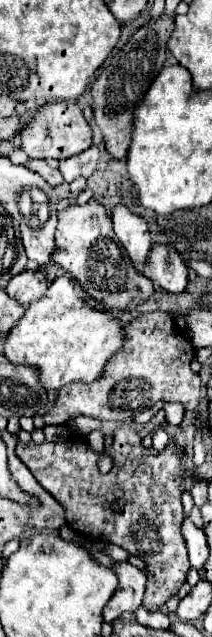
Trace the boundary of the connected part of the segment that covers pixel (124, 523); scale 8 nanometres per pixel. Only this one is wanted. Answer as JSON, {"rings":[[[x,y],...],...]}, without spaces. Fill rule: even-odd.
{"rings":[[[130,426],[118,428],[114,434],[112,446],[106,448],[106,454],[114,458],[114,468],[108,474],[100,474],[98,454],[88,446],[88,442],[82,438],[74,438],[74,436],[62,438],[54,444],[50,444],[50,442],[22,444],[22,442],[18,442],[16,456],[28,466],[28,470],[42,484],[42,488],[46,488],[64,506],[66,520],[78,534],[116,544],[116,546],[124,548],[126,552],[144,560],[148,582],[146,582],[146,594],[144,594],[142,606],[150,612],[156,612],[162,604],[168,602],[168,598],[176,596],[178,588],[186,582],[186,574],[190,570],[188,550],[186,550],[184,538],[180,534],[180,524],[184,520],[180,496],[182,496],[182,492],[186,492],[194,486],[196,478],[182,474],[184,462],[186,462],[184,452],[176,450],[174,446],[168,446],[164,452],[156,452],[154,448],[146,450],[146,448],[142,448],[140,442],[142,442],[142,438],[134,428],[130,428]],[[114,502],[118,504],[120,512],[116,512],[112,508]]]}

